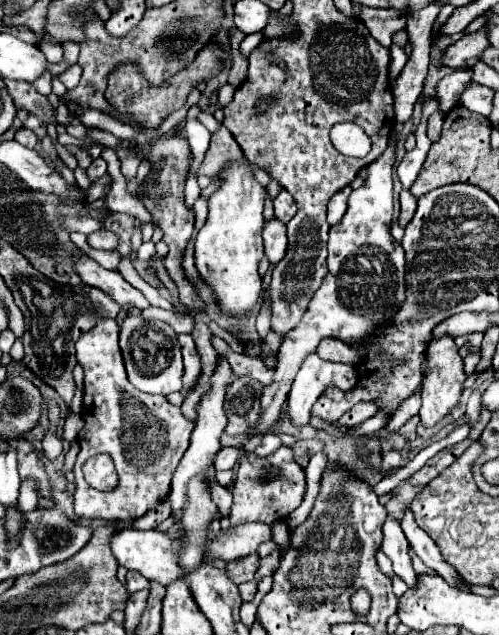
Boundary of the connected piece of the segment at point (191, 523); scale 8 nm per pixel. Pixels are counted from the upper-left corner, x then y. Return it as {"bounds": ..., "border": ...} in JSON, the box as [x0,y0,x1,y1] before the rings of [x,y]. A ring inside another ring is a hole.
{"bounds":[169,358,233,572],"border":[[[225,358],[219,360],[219,368],[213,374],[211,382],[213,382],[211,392],[197,406],[199,416],[197,416],[195,430],[193,430],[193,436],[191,436],[191,446],[187,448],[185,456],[181,458],[177,472],[173,474],[171,492],[169,492],[169,502],[171,502],[173,514],[185,526],[183,552],[181,552],[181,568],[185,572],[197,570],[201,566],[201,554],[203,554],[205,540],[207,540],[207,528],[209,528],[209,522],[213,520],[213,514],[217,510],[217,506],[213,506],[213,500],[209,498],[209,486],[205,482],[205,466],[209,466],[213,462],[215,454],[219,452],[219,448],[221,448],[219,438],[221,438],[225,422],[227,422],[227,416],[225,416],[225,410],[223,410],[223,400],[225,400],[227,384],[233,382],[233,372],[231,372],[231,366]]]}

